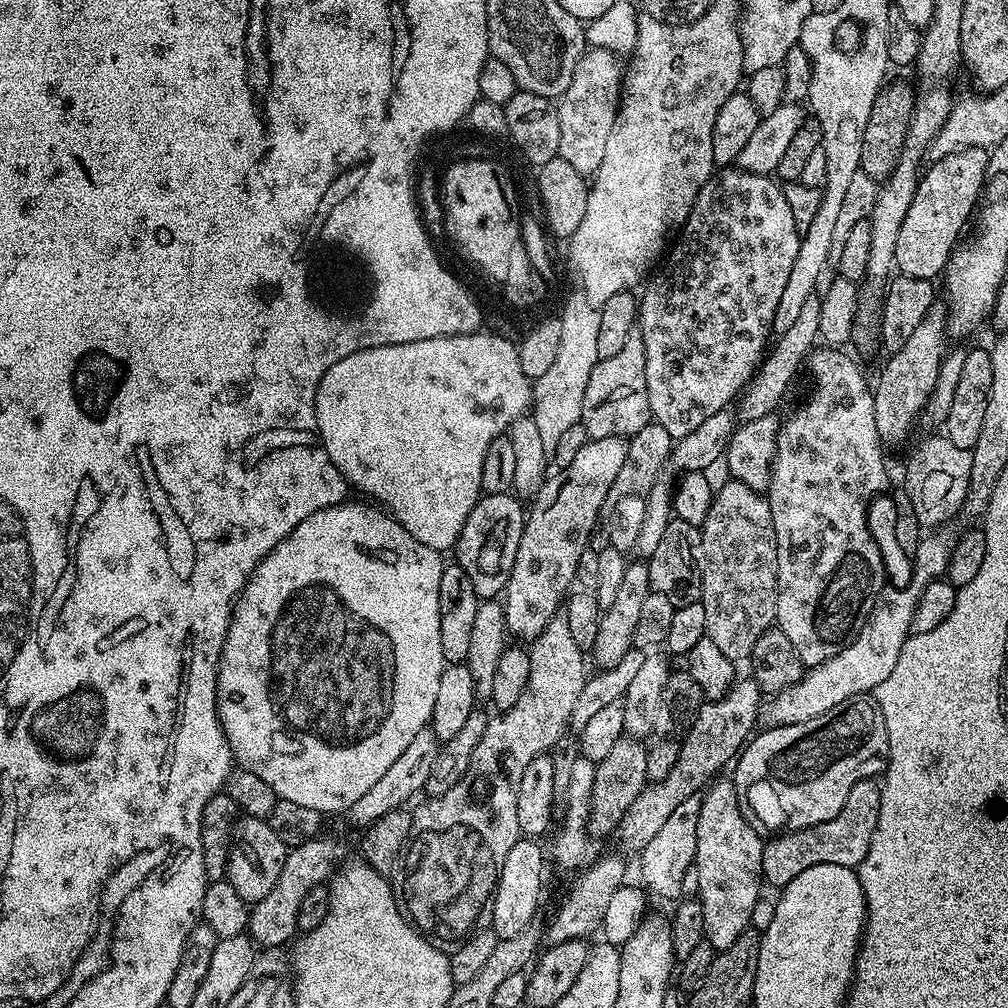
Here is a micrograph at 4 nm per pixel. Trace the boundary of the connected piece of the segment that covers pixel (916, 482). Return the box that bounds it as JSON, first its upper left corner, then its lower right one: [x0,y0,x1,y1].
[902,434,971,525]

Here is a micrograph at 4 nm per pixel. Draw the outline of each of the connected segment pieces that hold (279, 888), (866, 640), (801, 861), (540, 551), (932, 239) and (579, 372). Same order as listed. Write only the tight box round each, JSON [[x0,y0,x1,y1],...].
[[246,834,345,949],[763,535,949,728],[762,778,880,889],[502,436,629,641],[894,148,990,281],[530,298,596,450]]

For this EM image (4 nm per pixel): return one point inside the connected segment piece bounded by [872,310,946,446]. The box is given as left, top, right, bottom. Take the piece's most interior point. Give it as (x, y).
(901, 393)

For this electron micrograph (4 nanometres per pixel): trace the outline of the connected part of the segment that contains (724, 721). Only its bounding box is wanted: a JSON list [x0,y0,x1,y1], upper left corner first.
[615,679,762,850]

